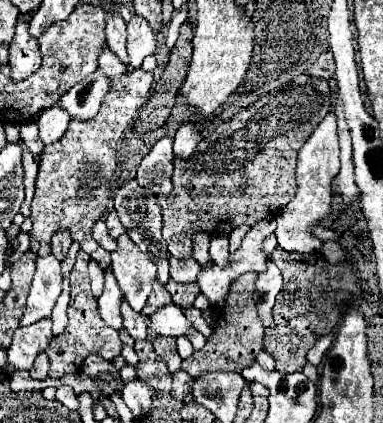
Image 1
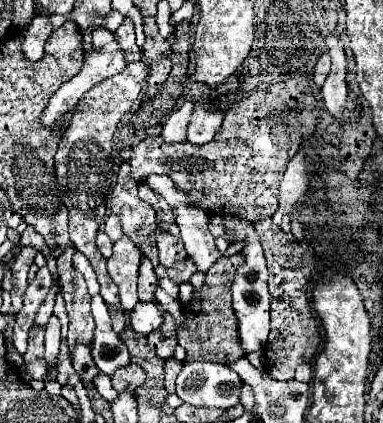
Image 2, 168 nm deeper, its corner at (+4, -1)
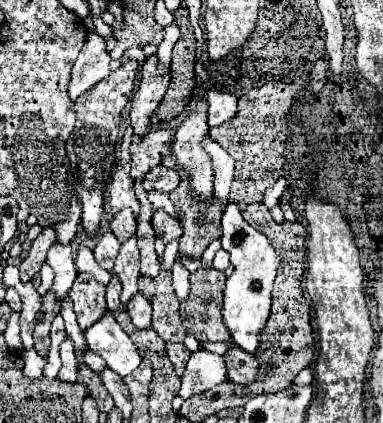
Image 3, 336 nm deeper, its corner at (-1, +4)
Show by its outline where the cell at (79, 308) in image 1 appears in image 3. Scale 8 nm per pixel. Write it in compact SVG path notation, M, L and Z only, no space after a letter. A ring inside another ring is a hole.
M78 274L68 296L74 304L74 312L82 330L90 328L106 312L104 286L100 286L92 274Z

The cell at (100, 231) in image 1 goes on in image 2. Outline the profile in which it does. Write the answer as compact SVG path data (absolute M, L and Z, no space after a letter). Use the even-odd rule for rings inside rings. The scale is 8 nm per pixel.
M99 231L99 235L97 235L97 249L101 251L101 255L105 257L105 259L109 259L111 257L111 249L113 249L113 243L111 243L111 239L107 237L107 233L103 233L103 231Z

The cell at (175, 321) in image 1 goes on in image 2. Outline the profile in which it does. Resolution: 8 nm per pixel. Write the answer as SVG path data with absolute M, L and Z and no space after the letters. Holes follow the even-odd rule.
M139 301L135 305L135 309L129 313L131 329L141 335L149 335L153 329L159 329L161 321L163 321L163 317L161 317L161 311L157 309L155 303Z

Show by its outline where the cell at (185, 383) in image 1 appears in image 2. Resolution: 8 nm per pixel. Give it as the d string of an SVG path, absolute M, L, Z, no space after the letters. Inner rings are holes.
M171 357L171 359L165 361L165 387L167 387L169 393L175 393L175 379L179 375L181 367L183 367L183 363L177 361L175 357Z

